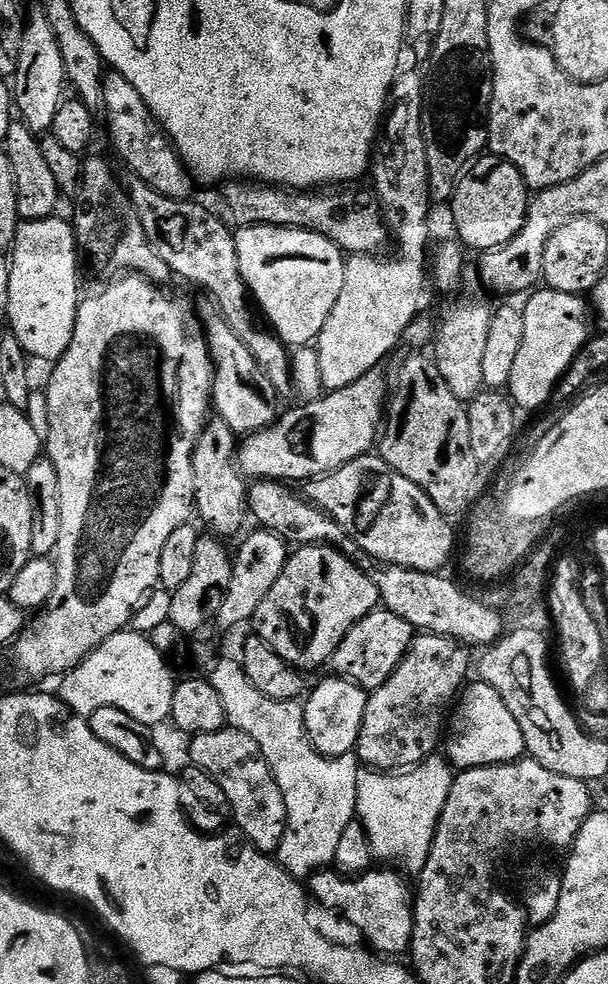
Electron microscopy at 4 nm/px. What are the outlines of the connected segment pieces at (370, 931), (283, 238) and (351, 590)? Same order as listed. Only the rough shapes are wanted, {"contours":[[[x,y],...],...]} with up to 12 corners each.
{"contours":[[[396,870],[311,877],[377,953],[407,953],[414,892]],[[301,228],[235,233],[267,327],[311,345],[342,294],[345,253]],[[300,546],[252,615],[291,668],[320,668],[378,586],[338,548]]]}

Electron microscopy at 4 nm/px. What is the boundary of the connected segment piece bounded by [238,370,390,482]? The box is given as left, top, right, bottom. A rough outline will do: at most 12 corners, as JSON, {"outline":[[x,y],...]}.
{"outline":[[377,370],[238,444],[256,480],[307,482],[377,447]]}

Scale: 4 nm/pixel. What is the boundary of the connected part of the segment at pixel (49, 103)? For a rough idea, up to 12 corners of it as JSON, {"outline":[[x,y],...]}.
{"outline":[[43,7],[27,17],[14,108],[37,134],[65,99],[62,50]]}

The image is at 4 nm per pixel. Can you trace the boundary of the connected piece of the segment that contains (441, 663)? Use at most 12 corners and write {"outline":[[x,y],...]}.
{"outline":[[420,634],[354,749],[391,774],[437,755],[469,649]]}

